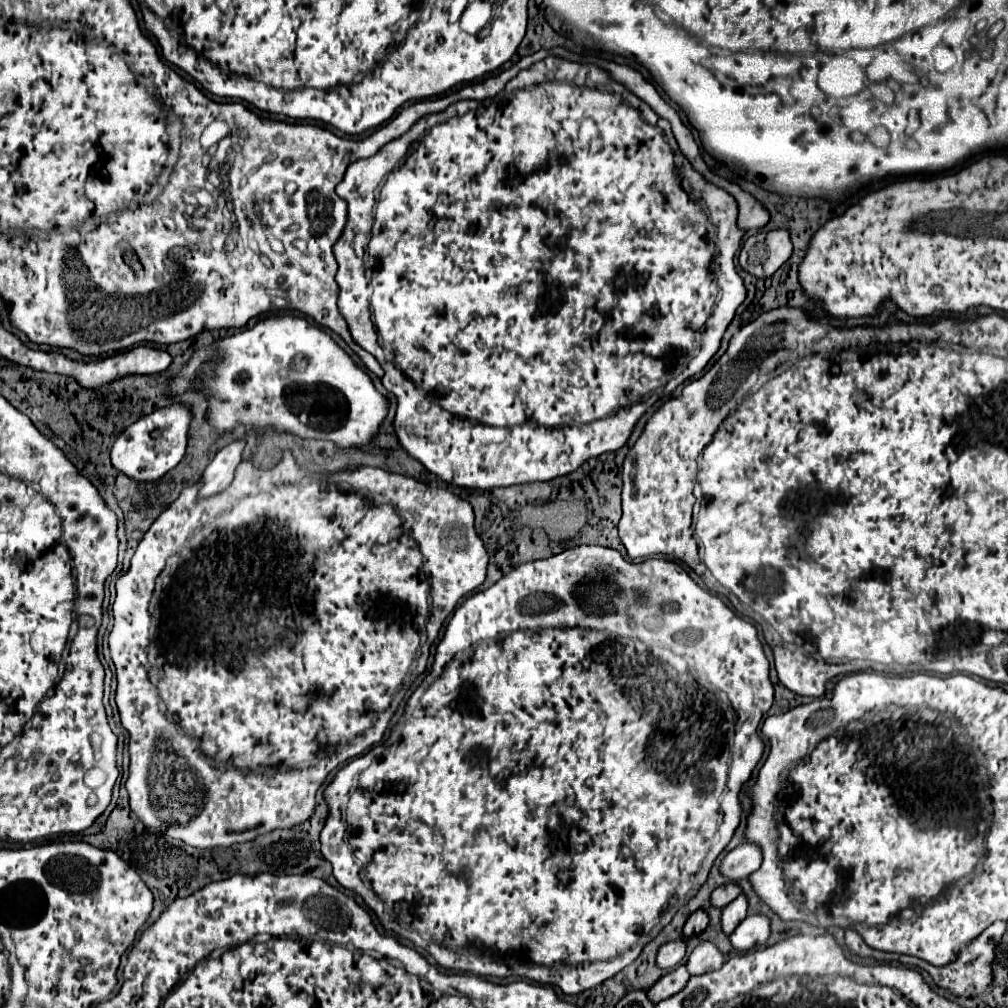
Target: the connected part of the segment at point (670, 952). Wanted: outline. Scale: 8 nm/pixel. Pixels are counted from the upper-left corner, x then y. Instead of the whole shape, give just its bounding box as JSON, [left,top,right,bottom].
[657,940,685,970]

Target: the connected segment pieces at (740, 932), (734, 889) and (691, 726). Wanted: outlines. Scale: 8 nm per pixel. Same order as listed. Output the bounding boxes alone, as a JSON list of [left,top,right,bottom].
[[729,914,769,952],[711,882,741,908],[321,546,773,994]]

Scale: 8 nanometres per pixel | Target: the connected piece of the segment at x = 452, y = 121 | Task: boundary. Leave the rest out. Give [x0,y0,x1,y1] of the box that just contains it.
[335,56,745,490]

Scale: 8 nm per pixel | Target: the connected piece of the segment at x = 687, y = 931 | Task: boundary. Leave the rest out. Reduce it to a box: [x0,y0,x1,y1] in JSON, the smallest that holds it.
[681,910,709,940]

